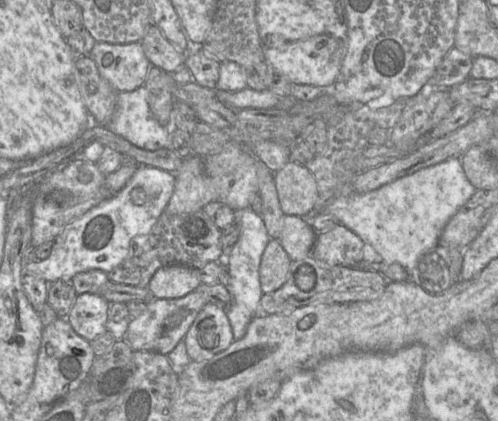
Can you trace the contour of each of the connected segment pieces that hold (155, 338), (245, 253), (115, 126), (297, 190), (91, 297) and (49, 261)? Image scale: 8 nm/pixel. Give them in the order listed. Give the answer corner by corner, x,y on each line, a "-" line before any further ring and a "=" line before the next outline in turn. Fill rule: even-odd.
195,290
181,298
150,299
146,309
138,317
130,319
121,340
133,351
153,351
167,355
184,339
189,327
206,303
205,298
=
250,207
235,210
235,223
240,227
240,236
225,256
229,272
229,284
226,288
231,294
231,303
227,307
226,313
234,341
243,338
249,323
258,315
258,308
263,295
259,268
263,252
270,240
262,217
253,212
=
140,86
130,92
118,92
114,114
104,127
143,150
156,151
161,148
171,149
173,125
163,126
154,118
149,107
148,92
145,86
=
288,162
274,173
281,209
285,215
311,217
319,213
319,191
315,177
303,165
=
77,294
67,321
76,334
90,342
107,332
108,307
109,302
99,294
=
138,165
126,185
84,215
68,223
53,239
49,256
28,263
24,274
39,276
47,283
70,282
72,277
92,269
105,273
118,266
128,255
134,237
146,235
164,211
175,185
171,172

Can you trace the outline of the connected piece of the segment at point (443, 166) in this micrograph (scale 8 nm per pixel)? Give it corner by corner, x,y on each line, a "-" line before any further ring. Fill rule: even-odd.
451,157
367,193
344,187
322,213
335,216
370,245
380,263
397,263
410,273
425,253
439,246
444,227
476,190
465,175
460,157

